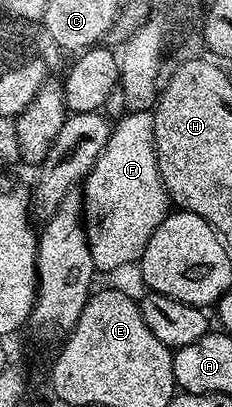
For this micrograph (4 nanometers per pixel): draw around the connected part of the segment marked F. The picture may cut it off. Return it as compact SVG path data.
M126 111L112 125L103 154L83 181L83 195L94 269L98 273L113 272L124 264L136 265L147 242L151 242L151 234L159 230L171 211L169 192L157 165L152 111Z

